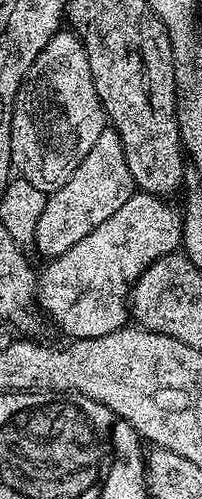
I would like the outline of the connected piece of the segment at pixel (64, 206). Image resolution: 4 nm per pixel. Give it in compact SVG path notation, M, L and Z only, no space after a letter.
M104 128L103 134L93 143L89 155L81 159L77 171L59 188L50 194L45 209L37 221L34 248L39 248L43 259L60 257L73 243L85 239L93 227L101 227L109 215L114 215L125 203L125 199L137 192L133 175L129 171L129 163L125 163L125 147L121 147L121 139L115 130Z

